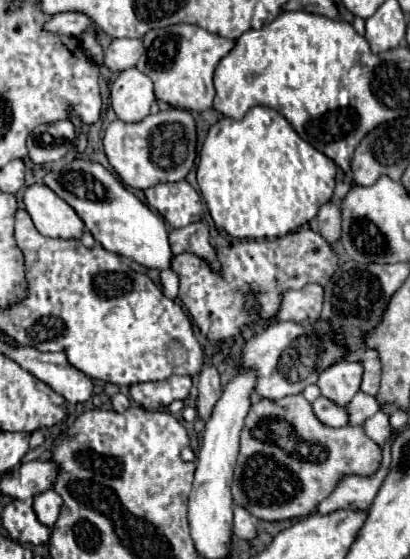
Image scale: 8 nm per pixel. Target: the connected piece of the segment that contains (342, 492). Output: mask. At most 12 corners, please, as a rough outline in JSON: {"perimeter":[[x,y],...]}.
{"perimeter":[[391,441],[371,475],[345,475],[317,505],[325,515],[337,509],[369,509],[385,473]]}

